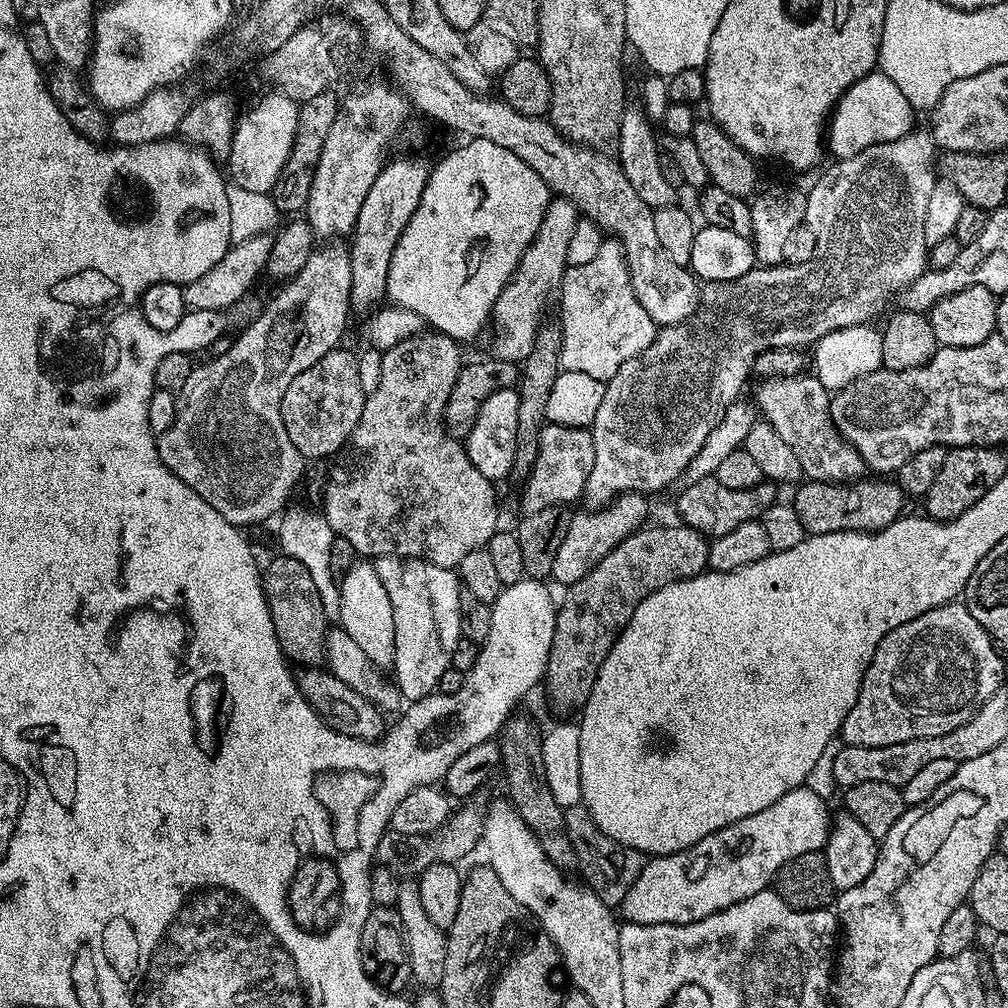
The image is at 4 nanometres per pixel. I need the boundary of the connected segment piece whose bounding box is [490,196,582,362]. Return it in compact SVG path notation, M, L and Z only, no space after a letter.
M565 196L549 199L542 226L538 226L538 234L534 234L514 274L508 279L508 285L502 290L502 294L498 294L498 302L494 302L492 307L490 328L491 331L496 331L492 336L495 359L522 362L530 354L534 338L545 319L544 307L551 296L553 299L559 293L564 269L568 267L566 250L570 246L574 226L581 218L582 213L573 200L567 200Z

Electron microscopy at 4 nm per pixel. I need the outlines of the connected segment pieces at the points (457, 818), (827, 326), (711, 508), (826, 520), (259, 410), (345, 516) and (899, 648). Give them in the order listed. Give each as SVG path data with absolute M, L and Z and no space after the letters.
M468 806L457 807L441 828L427 835L401 836L398 832L389 831L378 842L376 856L384 859L381 861L390 862L392 871L401 878L419 877L421 872L424 872L427 867L434 866L435 863L459 865L459 860L463 856L470 855L475 850L476 844L478 848L484 835L485 813L479 812L476 808L464 807Z
M912 130L908 135L898 138L896 141L882 142L878 145L867 146L861 153L853 157L837 159L830 165L820 177L812 184L812 189L807 189L806 214L804 224L807 231L814 234L814 247L812 256L803 260L801 264L781 262L775 266L755 266L748 273L733 281L718 281L705 283L700 289L700 303L696 309L696 315L682 324L670 324L661 327L652 339L652 345L642 354L630 358L620 369L614 378L606 381L602 394L602 406L598 406L598 414L594 414L594 422L590 429L594 438L594 470L590 470L590 478L584 487L583 499L588 500L587 507L592 510L600 510L612 503L613 500L624 495L625 492L642 492L653 494L663 488L671 486L675 480L683 477L686 466L702 450L706 438L710 438L710 430L724 417L724 411L736 400L741 399L744 382L748 378L748 371L753 371L754 365L761 352L768 348L799 348L807 349L815 345L826 334L830 334L839 328L854 326L871 321L876 307L883 300L888 300L892 295L903 293L920 275L928 268L929 245L924 241L924 222L926 220L926 206L930 202L930 194L938 183L938 149L932 140L931 131Z
M715 476L702 478L702 482L684 484L680 497L676 500L676 508L687 527L698 530L702 535L715 538L722 534L730 534L734 526L742 526L747 520L760 520L770 510L770 506L777 503L777 485L772 482L762 482L746 490L730 490L730 486L722 486Z
M868 478L848 483L808 480L799 485L801 488L797 490L796 497L791 497L790 503L805 533L817 536L831 532L877 532L899 520L906 503L904 492L895 479L877 480L880 480L877 484L871 484Z
M343 243L329 244L332 244L329 248L317 247L310 254L306 266L285 283L288 285L265 306L264 313L221 356L214 357L209 364L197 363L193 367L186 386L176 393L174 426L159 433L156 441L162 462L172 474L182 478L194 494L206 498L231 524L260 524L272 515L275 517L289 503L287 500L296 483L304 476L305 458L298 454L298 446L290 442L280 411L282 398L286 398L286 386L290 386L302 370L310 370L314 362L337 347L348 328L350 254L345 245L340 245Z
M425 330L420 335L406 338L392 348L387 349L381 355L384 357L378 361L380 369L378 390L365 395L364 405L362 406L362 418L358 422L356 429L352 431L350 441L351 447L354 446L360 451L360 456L364 461L361 462L356 476L348 476L345 480L336 480L325 490L324 508L322 507L322 515L326 518L328 525L332 527L333 533L346 538L346 542L350 542L350 546L354 546L357 557L407 556L409 560L429 560L431 564L455 569L462 562L462 558L466 558L466 554L470 554L470 550L478 550L485 547L488 539L501 527L500 508L496 505L497 485L493 481L488 480L486 474L478 471L478 466L474 466L474 462L470 462L467 447L444 427L444 407L450 398L450 390L454 390L454 382L458 378L462 367L460 348L461 345L457 341L451 340L444 333L435 330Z
M953 602L943 604L941 608L926 610L926 614L890 630L890 634L886 634L886 638L882 638L882 642L874 650L874 658L862 678L862 686L858 690L858 702L854 702L854 710L850 710L850 714L846 714L846 718L842 722L838 733L839 739L847 746L873 748L874 746L894 746L898 742L910 742L918 738L934 738L938 734L946 734L950 730L956 730L958 726L962 726L967 720L971 720L972 715L1005 683L1004 664L1006 664L1005 657L996 651L990 634L986 634L986 630L978 622L978 618L974 618L974 614L970 614L967 604Z

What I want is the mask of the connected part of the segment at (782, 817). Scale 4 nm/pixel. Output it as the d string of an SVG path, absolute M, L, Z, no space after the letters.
M801 786L782 794L782 798L774 802L774 806L766 806L766 810L758 810L758 814L750 814L702 838L702 842L686 850L669 856L651 857L623 900L623 919L629 924L689 924L765 891L773 883L782 865L790 862L798 854L819 852L828 843L830 831L828 807L829 805L821 796L814 794L814 790Z

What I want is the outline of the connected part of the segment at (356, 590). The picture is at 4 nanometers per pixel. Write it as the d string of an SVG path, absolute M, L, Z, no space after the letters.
M357 562L350 570L350 574L346 574L344 580L339 581L340 586L340 614L338 617L339 627L346 630L346 634L350 634L350 638L354 638L354 642L358 642L358 647L363 650L370 658L370 662L374 662L382 670L391 669L394 662L394 606L390 606L390 594L386 594L386 586L382 586L382 578L378 578L378 570L375 563L372 562Z

